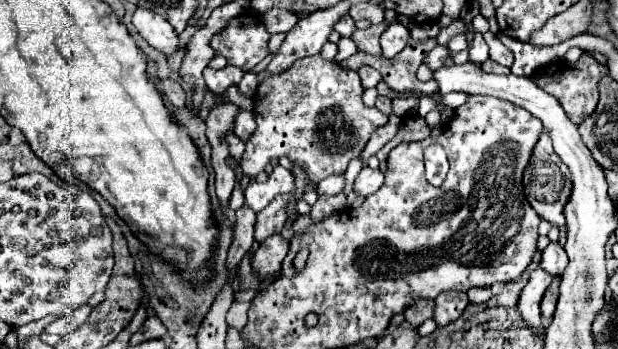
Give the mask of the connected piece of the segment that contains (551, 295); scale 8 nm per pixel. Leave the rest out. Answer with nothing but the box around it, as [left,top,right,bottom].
[542,277,560,317]

